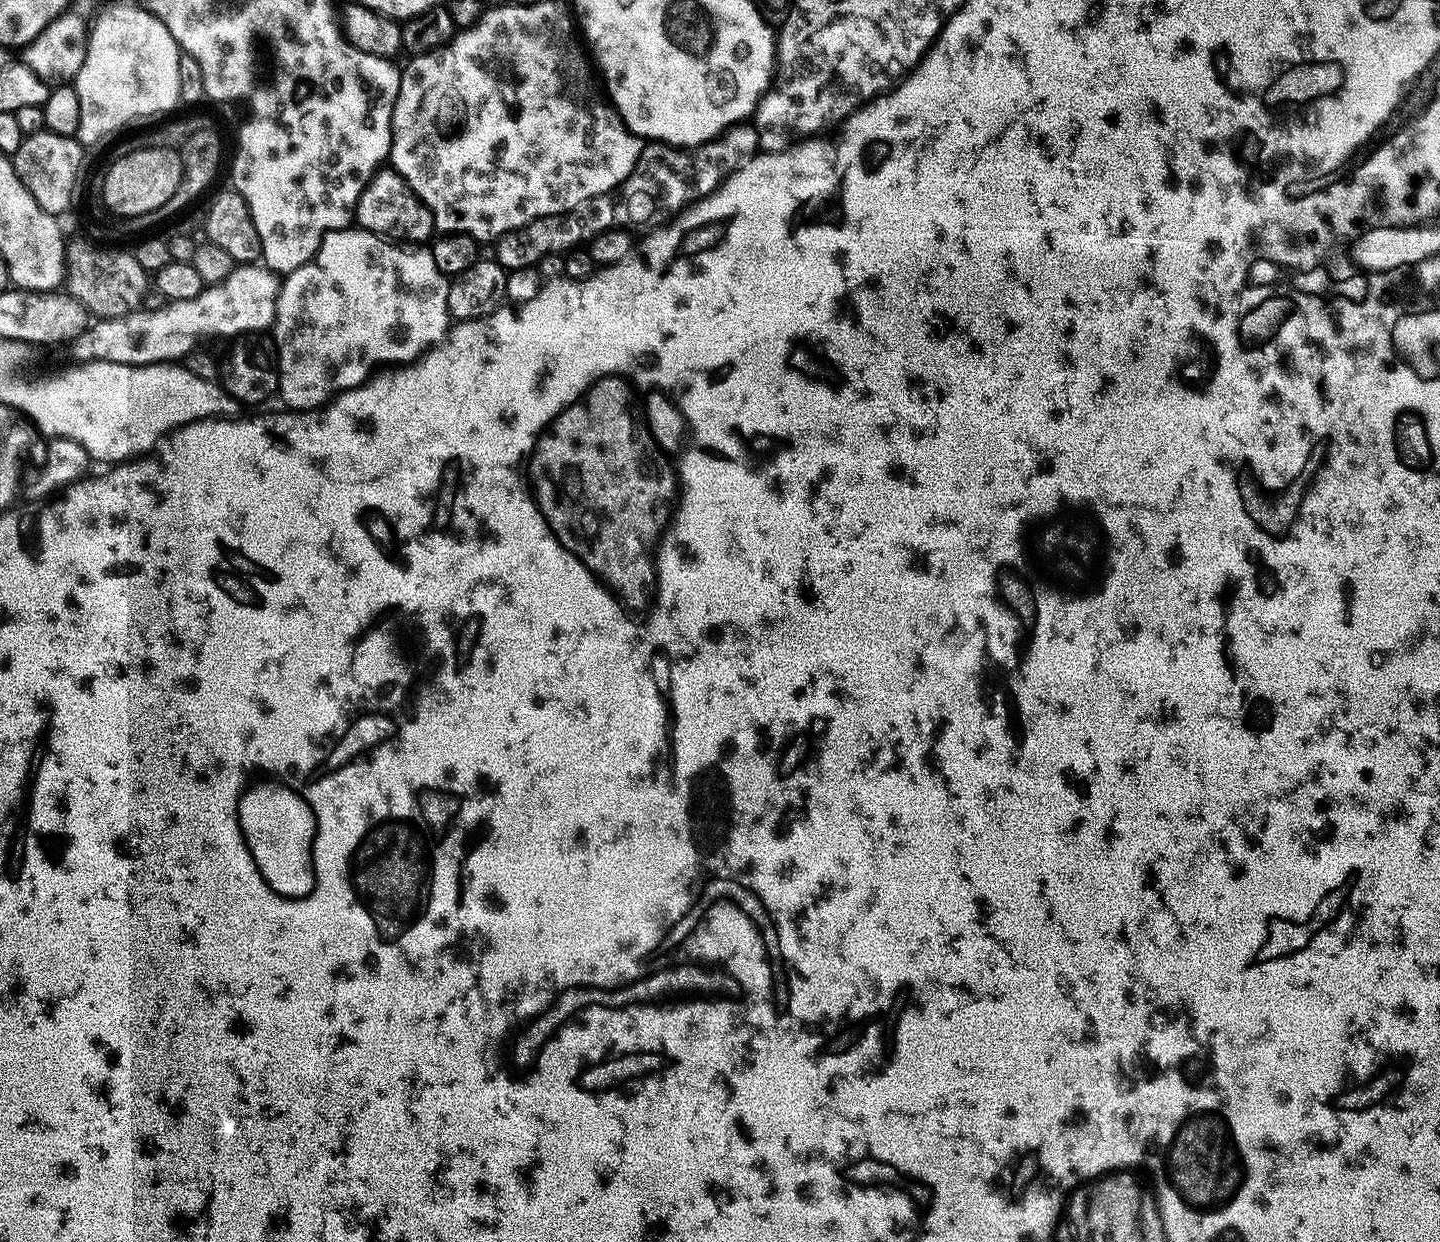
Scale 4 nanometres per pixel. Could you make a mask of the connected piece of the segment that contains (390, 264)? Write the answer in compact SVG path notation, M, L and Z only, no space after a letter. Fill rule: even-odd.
M359 226L340 228L337 232L328 232L324 235L324 241L316 251L315 257L304 264L298 270L287 273L283 277L280 286L280 295L276 298L276 318L274 321L274 333L276 332L276 356L280 359L278 375L280 386L279 399L284 399L289 409L307 410L318 408L328 403L333 396L347 392L349 388L356 388L373 375L374 370L381 366L399 366L405 362L411 362L421 354L428 351L433 344L439 344L445 339L450 327L448 315L448 286L449 277L438 270L434 263L434 254L428 246L405 246L403 243L391 244L391 239L375 232L366 232Z

